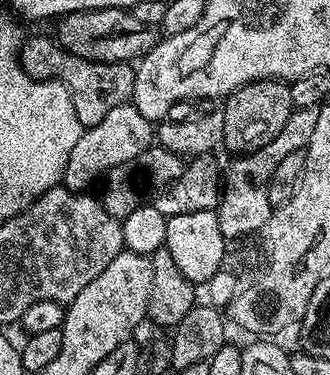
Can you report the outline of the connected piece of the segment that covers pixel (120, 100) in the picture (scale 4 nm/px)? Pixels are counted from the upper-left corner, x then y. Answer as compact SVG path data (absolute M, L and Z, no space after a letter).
M51 35L32 36L23 41L20 48L20 65L27 76L36 80L62 80L72 95L74 110L78 114L81 129L93 128L110 114L110 110L129 103L134 94L135 67L131 63L107 64L78 58L60 47Z

